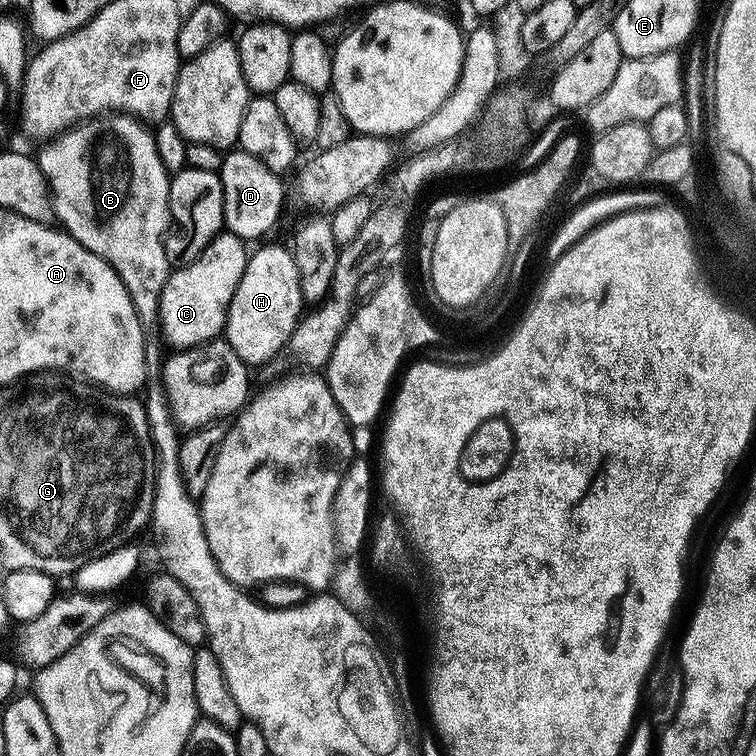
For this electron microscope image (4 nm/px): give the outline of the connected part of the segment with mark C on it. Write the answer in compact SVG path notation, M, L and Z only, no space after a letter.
M221 230L207 245L195 260L173 267L168 273L168 280L160 292L158 307L160 307L160 328L170 343L177 347L191 347L219 337L224 330L224 323L228 321L228 307L234 298L234 290L246 270L250 252L245 241L227 230Z

